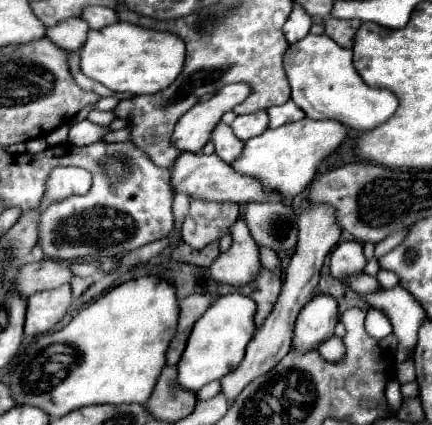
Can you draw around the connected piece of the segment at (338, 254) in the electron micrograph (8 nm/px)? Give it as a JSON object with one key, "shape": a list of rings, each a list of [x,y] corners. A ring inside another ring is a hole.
{"shape":[[[360,241],[340,243],[330,255],[330,273],[338,281],[348,279],[350,275],[364,273],[364,267],[366,267],[366,257]]]}

